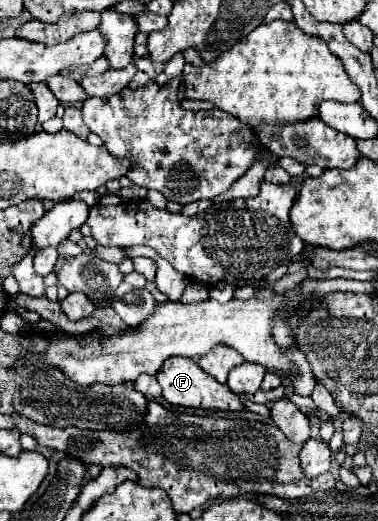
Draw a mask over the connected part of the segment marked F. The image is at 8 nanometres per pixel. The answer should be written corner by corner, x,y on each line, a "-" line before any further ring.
184,356
168,358
162,364
156,378
162,386
162,396
168,404
190,406
190,408
214,408
214,410
242,410
244,408
228,384
214,382
214,378
210,374
206,374
204,370
200,370
196,360
192,360
192,358
184,358

